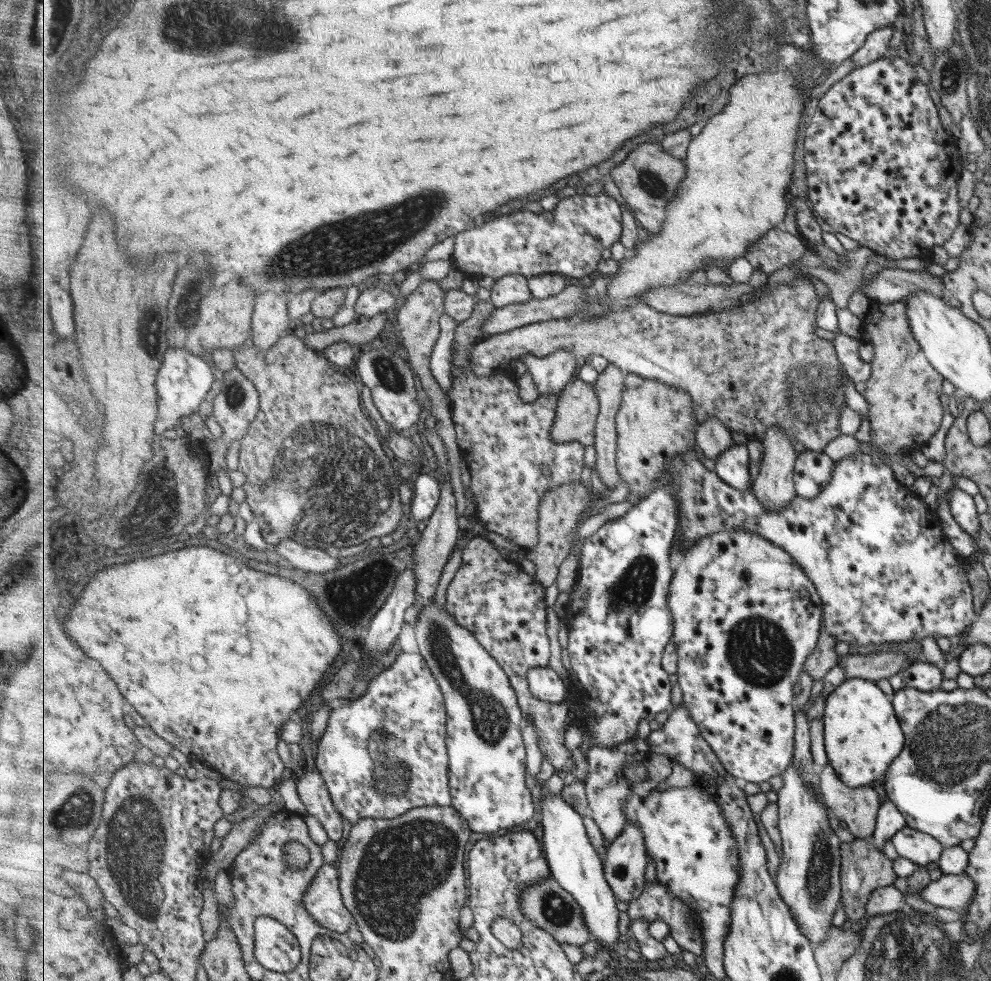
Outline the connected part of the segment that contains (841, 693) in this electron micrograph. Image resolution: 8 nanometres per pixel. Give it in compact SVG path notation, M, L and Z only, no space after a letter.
M845 679L824 702L821 720L826 764L847 787L877 786L904 744L891 702L874 682L863 679Z

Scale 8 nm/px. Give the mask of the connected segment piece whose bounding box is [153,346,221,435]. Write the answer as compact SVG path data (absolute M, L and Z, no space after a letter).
M169 347L163 361L164 364L159 368L155 378L157 407L159 407L159 418L153 428L153 433L156 435L161 435L167 430L176 430L177 426L181 426L181 418L195 415L201 402L207 398L209 390L213 388L215 380L221 380L214 367L209 366L203 358L187 348Z

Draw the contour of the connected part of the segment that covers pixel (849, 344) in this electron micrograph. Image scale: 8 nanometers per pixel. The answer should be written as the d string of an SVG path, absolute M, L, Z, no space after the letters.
M841 332L831 341L836 359L847 378L853 383L867 380L871 374L871 366L859 358L858 346L861 343Z

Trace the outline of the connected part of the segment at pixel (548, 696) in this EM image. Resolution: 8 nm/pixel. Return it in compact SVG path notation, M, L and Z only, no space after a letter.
M535 667L529 670L529 689L533 695L551 704L563 703L569 698L570 685L549 667Z

